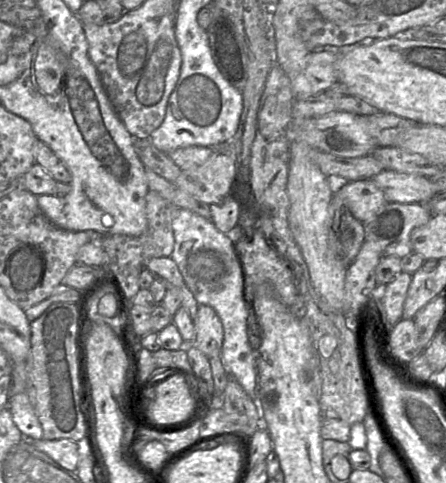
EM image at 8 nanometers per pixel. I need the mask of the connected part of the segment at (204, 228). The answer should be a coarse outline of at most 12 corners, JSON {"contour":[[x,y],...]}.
{"contour":[[179,209],[177,264],[197,303],[212,307],[221,359],[253,399],[258,350],[248,340],[248,303],[234,241]]}

